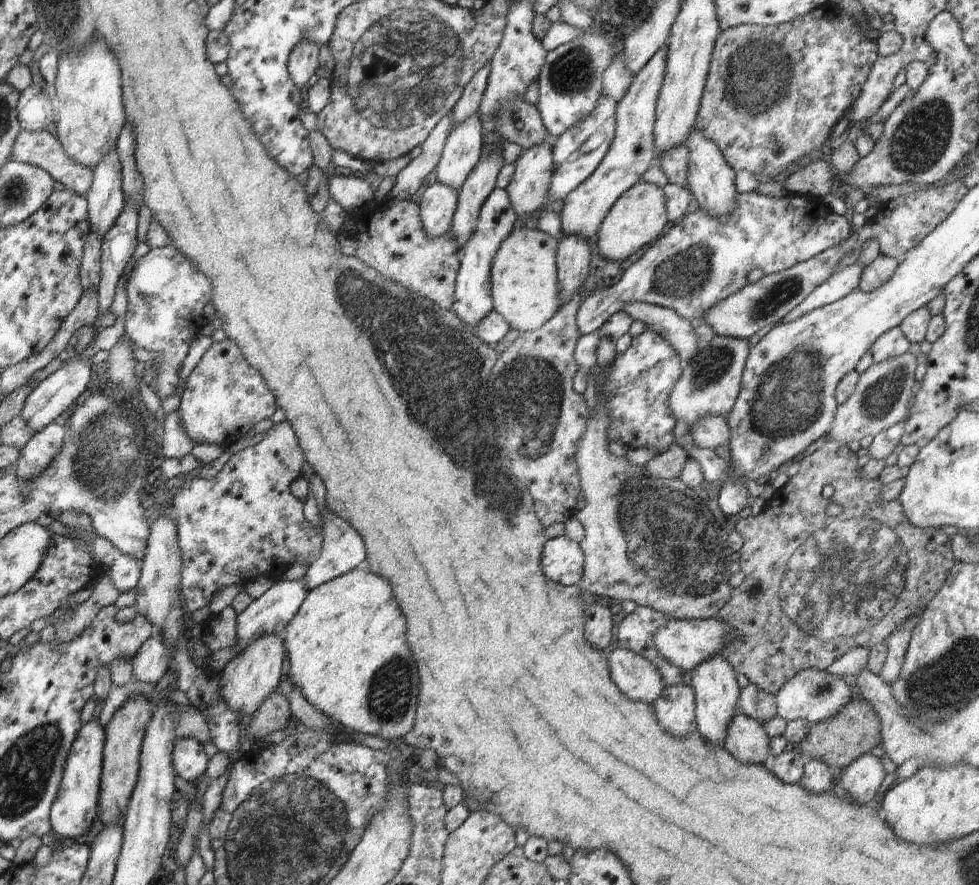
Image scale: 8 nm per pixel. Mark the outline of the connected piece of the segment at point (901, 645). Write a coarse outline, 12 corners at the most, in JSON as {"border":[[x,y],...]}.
{"border":[[911,617],[884,642],[878,676],[891,685],[900,674],[920,617]]}

